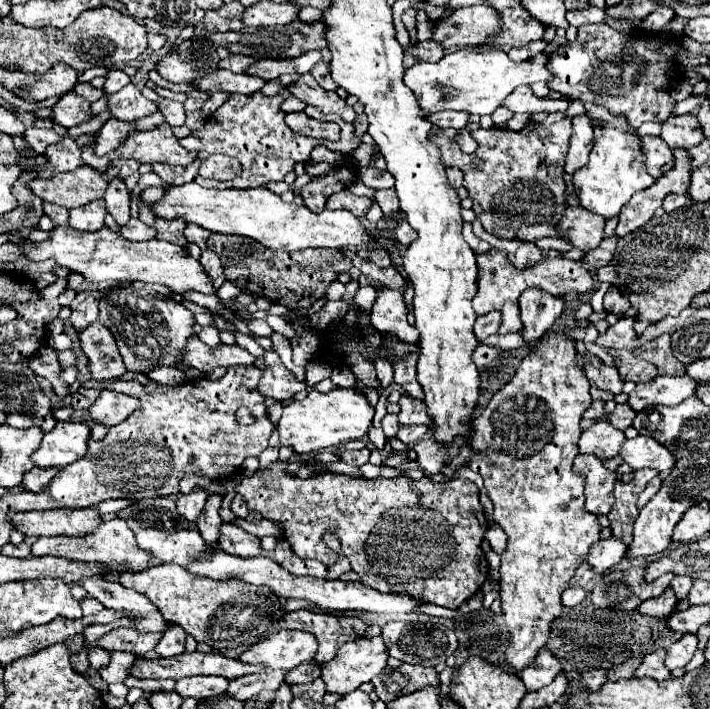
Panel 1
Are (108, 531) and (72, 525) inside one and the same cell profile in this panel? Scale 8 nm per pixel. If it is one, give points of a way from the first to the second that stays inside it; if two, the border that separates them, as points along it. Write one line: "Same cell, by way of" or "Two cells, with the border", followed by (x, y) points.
Two cells, with the border (38, 539), (42, 537), (51, 536), (88, 536), (90, 533), (95, 532), (95, 530), (99, 528), (101, 524), (103, 524), (103, 522)

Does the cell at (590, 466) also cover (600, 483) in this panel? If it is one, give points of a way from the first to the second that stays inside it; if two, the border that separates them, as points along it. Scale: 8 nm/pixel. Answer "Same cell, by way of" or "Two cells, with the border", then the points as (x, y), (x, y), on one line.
Same cell, by way of (596, 473)

